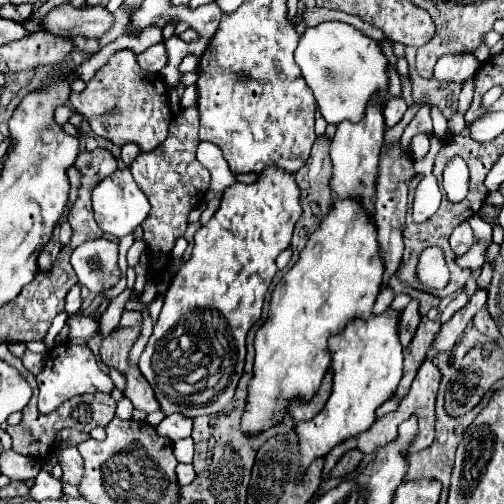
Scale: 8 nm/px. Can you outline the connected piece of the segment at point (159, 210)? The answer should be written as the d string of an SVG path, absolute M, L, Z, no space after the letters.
M197 108L181 110L169 128L167 140L149 154L139 154L131 164L131 174L137 186L147 194L151 202L151 212L147 220L141 224L145 232L145 244L151 252L151 270L159 278L169 264L169 256L175 240L183 236L187 228L187 216L193 208L197 208L209 190L209 170L205 170L195 152L199 146L199 112Z

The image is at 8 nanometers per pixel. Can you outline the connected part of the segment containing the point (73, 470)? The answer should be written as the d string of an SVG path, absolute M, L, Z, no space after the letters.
M75 446L59 452L59 464L63 468L61 482L65 482L65 484L79 484L81 482L81 478L83 478L83 458L77 452Z

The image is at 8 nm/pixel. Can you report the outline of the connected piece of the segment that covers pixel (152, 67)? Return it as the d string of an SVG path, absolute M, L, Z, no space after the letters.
M159 42L159 44L153 44L151 48L147 48L145 52L137 54L137 64L145 70L145 72L159 72L167 62L167 56L165 56L165 44Z

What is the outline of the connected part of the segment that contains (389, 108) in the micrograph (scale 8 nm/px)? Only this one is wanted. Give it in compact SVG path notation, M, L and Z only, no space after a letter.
M403 96L389 98L389 100L387 100L387 104L385 104L385 110L383 110L385 124L387 124L389 128L391 128L391 126L395 126L395 124L403 118L405 110L407 110L407 102L405 102L405 98L403 98Z

